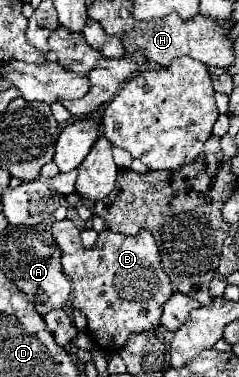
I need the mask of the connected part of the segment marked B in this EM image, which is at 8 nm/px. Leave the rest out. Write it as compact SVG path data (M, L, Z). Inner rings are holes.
M70 219L54 221L52 235L62 249L62 267L74 287L72 307L80 309L86 319L86 333L98 349L118 353L130 335L154 329L162 317L162 305L172 295L168 275L162 271L158 247L150 231L140 229L136 235L118 235L104 231L92 249L84 249L80 231Z

